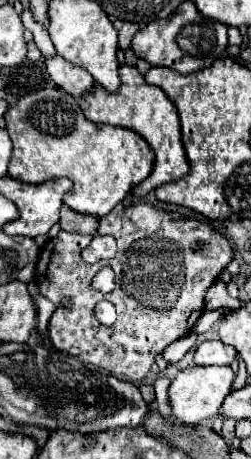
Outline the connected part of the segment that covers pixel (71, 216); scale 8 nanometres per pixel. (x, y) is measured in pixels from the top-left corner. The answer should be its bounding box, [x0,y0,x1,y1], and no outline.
[60,205,98,233]

